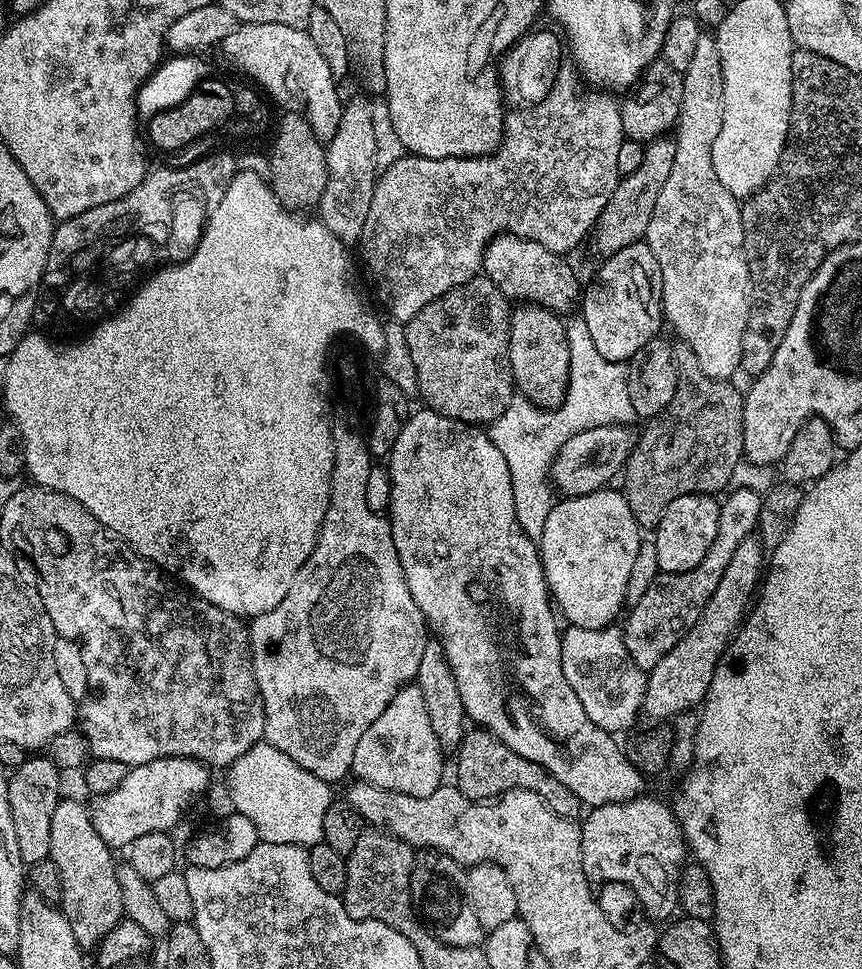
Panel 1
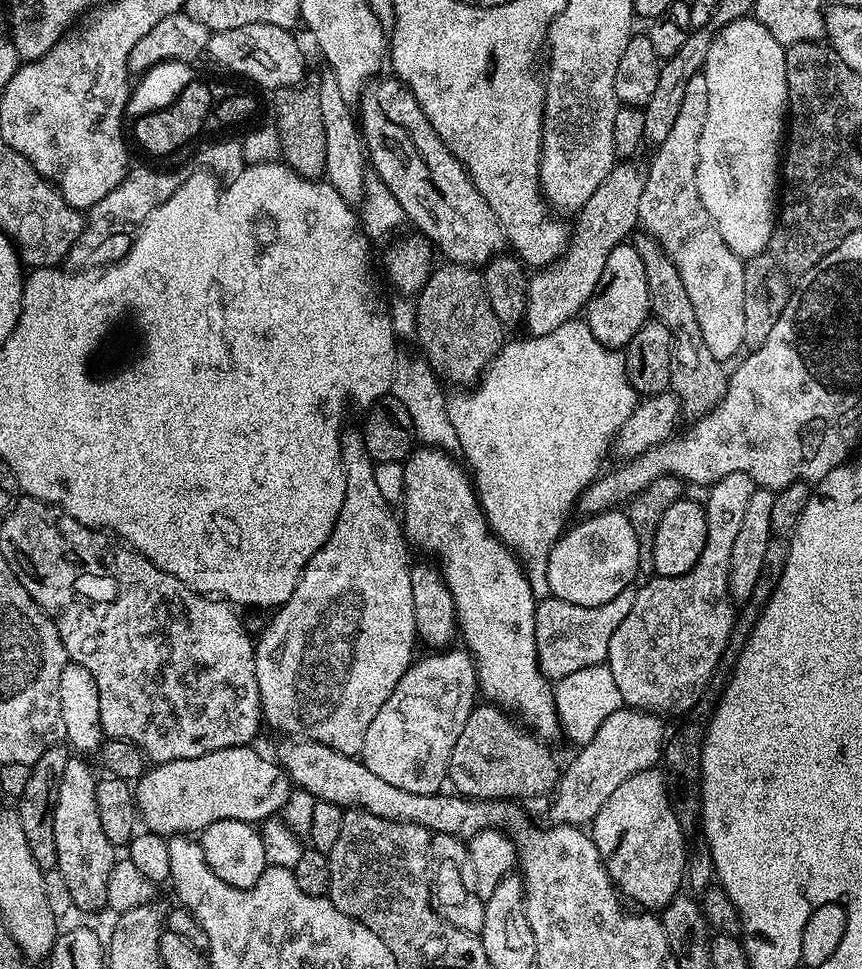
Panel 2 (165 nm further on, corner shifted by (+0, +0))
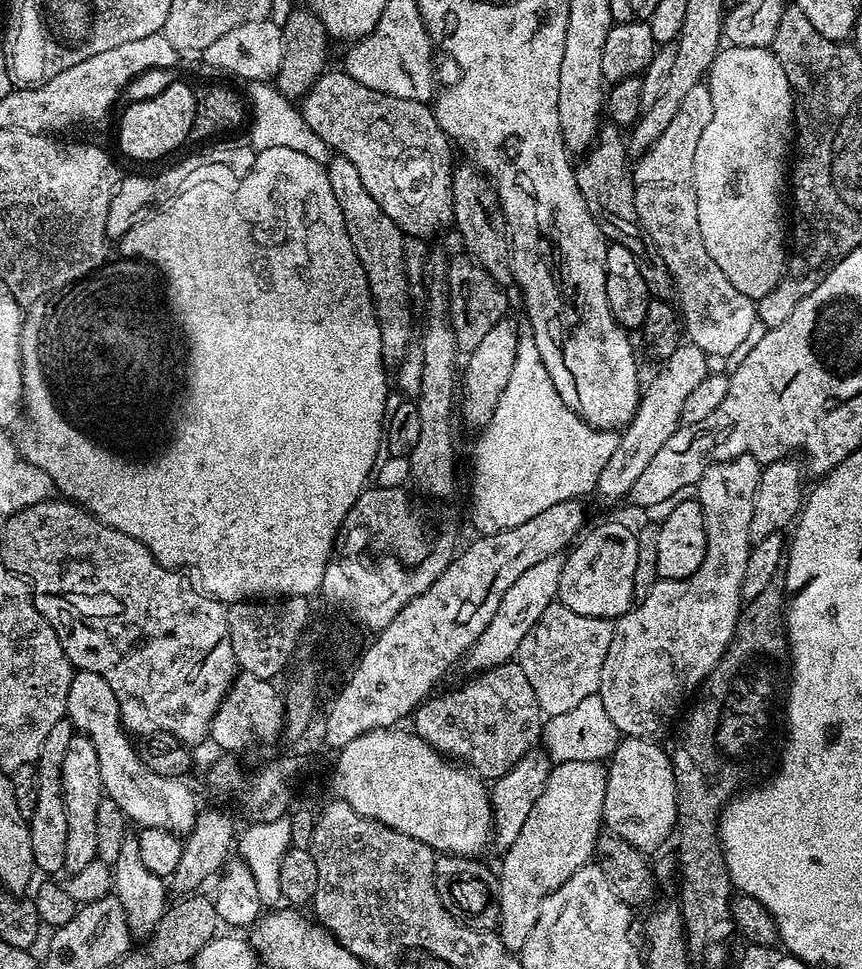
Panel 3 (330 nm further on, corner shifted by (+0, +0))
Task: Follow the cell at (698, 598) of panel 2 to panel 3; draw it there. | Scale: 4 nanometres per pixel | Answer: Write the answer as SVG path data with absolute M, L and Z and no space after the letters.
M739 456L718 462L702 474L698 485L698 499L706 522L706 558L702 558L702 566L681 580L657 579L650 594L615 621L610 648L602 662L598 699L610 721L625 737L633 736L639 740L659 737L659 732L675 718L676 711L685 707L684 699L699 689L728 649L744 600L742 577L746 574L746 562L753 545L750 517L754 514L761 467L753 456Z

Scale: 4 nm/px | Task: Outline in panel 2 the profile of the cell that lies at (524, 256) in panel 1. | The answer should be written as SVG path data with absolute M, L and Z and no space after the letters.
M395 78L384 79L373 79L358 101L358 123L371 171L386 182L390 194L398 198L398 206L402 206L407 223L412 223L416 227L413 229L433 245L439 255L441 252L445 261L469 266L487 264L506 248L504 231L494 210L490 210L486 198L482 198L459 158L444 146L442 138L438 138L434 126L430 126L430 118L422 114L422 106L418 106L412 91Z

